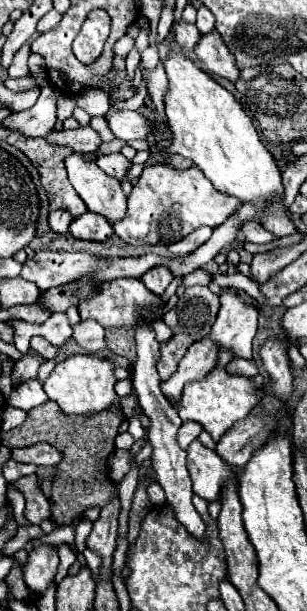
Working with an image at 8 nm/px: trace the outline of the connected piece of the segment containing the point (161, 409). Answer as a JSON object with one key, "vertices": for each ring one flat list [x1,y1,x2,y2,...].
{"vertices":[[136,327,136,351,138,351,138,361,132,367,132,383,134,383,134,391,138,395,140,407,144,409,144,415,150,419,150,427,148,427,148,441,152,445,152,467,156,469,158,475,158,483,162,485,164,493,166,493,166,503,170,503,174,507,176,519,196,537,202,539,206,533,206,525,200,519,198,511,192,505,192,481,186,469,186,451,178,447,176,443,176,431,182,425,176,409,164,399,162,391,160,391,160,377,156,371,158,365,158,357,160,357,160,343,154,339,154,331,152,327]]}

